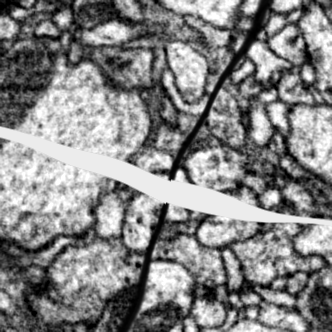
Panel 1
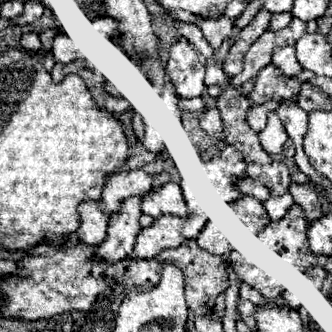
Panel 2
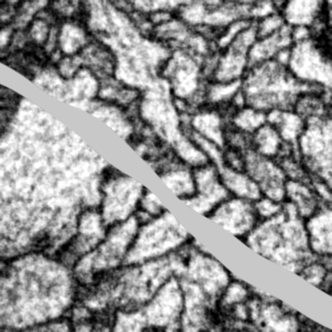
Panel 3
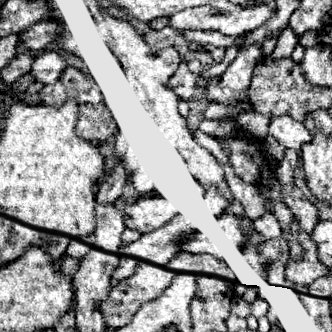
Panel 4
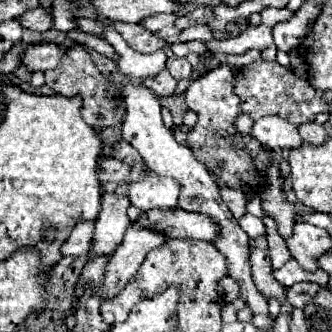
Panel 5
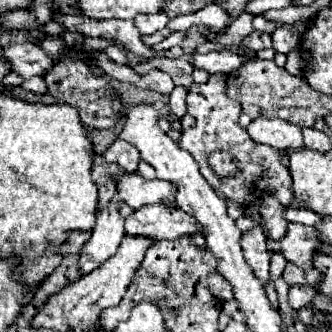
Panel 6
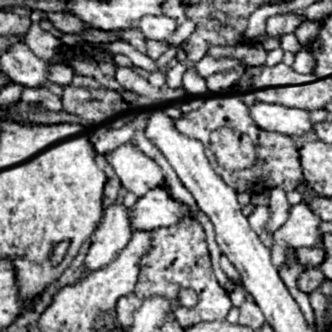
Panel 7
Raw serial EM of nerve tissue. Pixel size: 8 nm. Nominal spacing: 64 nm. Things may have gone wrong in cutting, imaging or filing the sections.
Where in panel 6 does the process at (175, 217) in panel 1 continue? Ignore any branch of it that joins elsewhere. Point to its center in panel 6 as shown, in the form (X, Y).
(132, 188)

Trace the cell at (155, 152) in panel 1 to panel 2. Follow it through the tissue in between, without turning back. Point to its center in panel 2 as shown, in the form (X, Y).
(118, 188)

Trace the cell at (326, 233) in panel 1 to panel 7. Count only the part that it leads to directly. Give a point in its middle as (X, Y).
(302, 229)

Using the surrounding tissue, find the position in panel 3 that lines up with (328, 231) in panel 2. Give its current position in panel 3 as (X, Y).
(329, 226)

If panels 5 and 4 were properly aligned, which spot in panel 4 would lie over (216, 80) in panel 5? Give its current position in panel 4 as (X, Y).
(230, 76)

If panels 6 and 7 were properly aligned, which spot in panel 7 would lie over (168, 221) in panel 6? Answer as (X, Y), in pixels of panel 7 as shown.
(178, 208)

